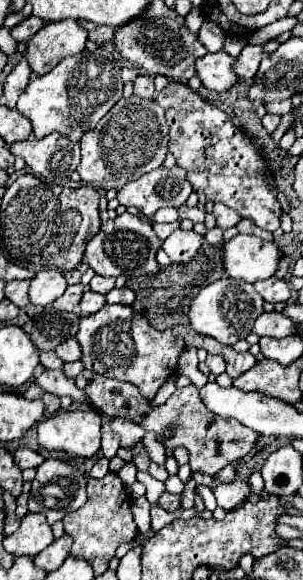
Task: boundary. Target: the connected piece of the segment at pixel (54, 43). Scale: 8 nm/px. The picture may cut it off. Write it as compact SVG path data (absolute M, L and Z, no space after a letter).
M77 20L49 22L27 42L27 62L35 74L47 74L59 60L79 54L85 48L87 30Z

